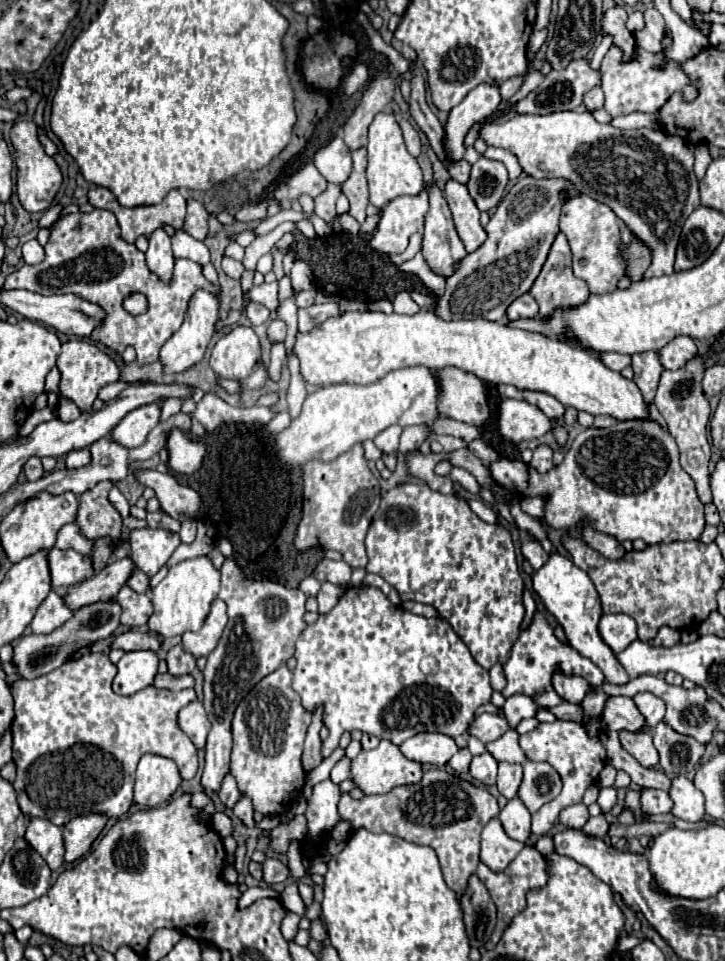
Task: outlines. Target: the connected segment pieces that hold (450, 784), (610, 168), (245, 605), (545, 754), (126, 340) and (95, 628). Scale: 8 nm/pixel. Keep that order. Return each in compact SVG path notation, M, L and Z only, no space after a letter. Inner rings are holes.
M444 770L424 772L418 784L398 786L382 796L362 796L354 800L349 793L342 793L338 802L340 820L348 820L352 830L366 828L376 834L386 832L418 846L430 846L440 860L448 888L456 892L458 900L480 862L480 832L498 812L498 800L488 790L476 788Z
M554 112L546 116L534 114L516 114L506 122L486 124L480 134L488 146L508 148L518 156L522 170L534 178L566 178L572 180L574 186L610 206L632 230L634 234L650 248L652 262L644 272L644 278L664 276L674 272L674 254L678 246L678 236L686 218L700 206L698 196L698 180L694 176L694 146L686 144L686 140L678 140L674 136L666 136L662 130L640 128L640 130L620 130L610 124L600 124L594 120L590 112Z
M226 560L220 572L222 580L218 598L228 606L228 624L216 650L210 652L204 668L204 708L208 712L208 720L212 722L206 742L206 766L202 772L202 788L206 794L218 792L224 776L230 772L230 722L236 706L264 676L294 656L294 644L298 636L306 624L314 624L318 618L316 612L306 612L306 596L300 590L290 590L278 582L268 580L248 580L242 576L234 560Z
M556 720L554 724L540 724L536 730L520 736L520 746L526 752L528 760L548 762L562 778L562 792L560 792L560 796L554 798L550 804L542 806L532 816L532 832L534 834L544 834L554 824L558 824L558 814L560 814L562 808L582 802L582 796L584 796L586 788L596 782L600 770L606 764L606 750L602 746L600 738L590 738L588 736L588 732L584 730L582 724L578 724L578 722L564 722L564 720Z
M96 208L90 214L66 214L52 224L52 234L44 246L46 258L40 264L26 264L20 270L6 276L6 290L30 290L42 296L52 294L74 294L82 300L98 304L108 316L108 326L96 328L90 338L98 344L104 344L112 352L122 354L126 346L134 346L138 364L152 364L158 360L158 352L164 342L180 328L184 312L192 294L198 288L210 290L220 296L220 286L208 282L202 274L198 262L186 258L174 260L174 274L170 284L162 282L154 272L148 270L144 252L134 244L122 240L118 220L112 212ZM130 294L144 294L148 300L148 310L144 316L126 316L122 302Z
M116 600L94 602L94 604L78 608L74 612L74 616L66 624L62 624L62 628L56 628L50 634L42 634L42 636L28 634L28 636L18 638L18 642L14 644L14 656L12 656L14 666L18 670L18 676L24 680L34 680L38 676L44 676L44 674L52 672L54 668L58 668L70 660L68 650L78 652L80 648L92 646L98 640L110 638L116 632L116 628L120 626L120 612L122 612L122 608Z

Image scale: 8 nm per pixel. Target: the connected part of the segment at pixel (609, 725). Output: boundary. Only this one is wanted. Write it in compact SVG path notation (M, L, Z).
M608 696L602 712L602 726L606 730L638 732L644 726L644 716L638 712L632 698Z

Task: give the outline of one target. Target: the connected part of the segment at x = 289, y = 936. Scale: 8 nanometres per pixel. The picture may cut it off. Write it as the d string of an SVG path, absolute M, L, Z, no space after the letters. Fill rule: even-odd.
M286 912L284 920L282 920L282 936L290 942L294 940L294 934L298 930L298 922L300 922L300 916L294 914L294 912Z

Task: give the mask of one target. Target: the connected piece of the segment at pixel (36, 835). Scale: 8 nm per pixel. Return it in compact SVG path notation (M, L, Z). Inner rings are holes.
M30 818L30 824L24 834L26 842L46 860L46 864L56 870L64 862L64 840L62 830L50 820Z

